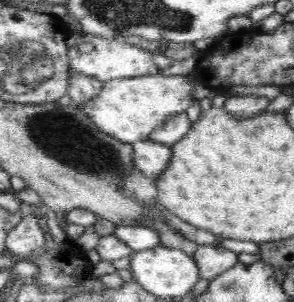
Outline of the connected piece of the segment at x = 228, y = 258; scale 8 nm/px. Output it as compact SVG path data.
M204 244L204 246L198 246L198 250L192 257L197 262L200 278L211 281L225 270L238 264L238 255L236 252L220 247L220 245Z

